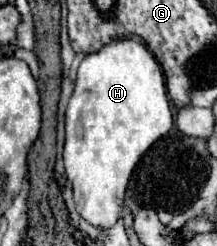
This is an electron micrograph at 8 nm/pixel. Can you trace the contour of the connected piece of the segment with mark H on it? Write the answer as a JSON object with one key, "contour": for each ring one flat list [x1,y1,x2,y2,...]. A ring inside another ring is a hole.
{"contour":[[113,39,97,53,89,53,81,61,75,91,69,99,65,113,67,137,65,137,63,161,67,179,73,185,77,211,81,213,83,219,101,227,111,227,119,219,123,195,137,161,157,139,161,139,171,129,171,125,173,115,169,107,163,71,143,43,135,39]]}

